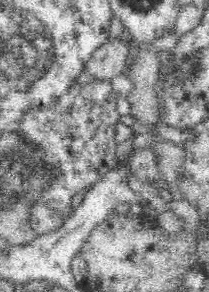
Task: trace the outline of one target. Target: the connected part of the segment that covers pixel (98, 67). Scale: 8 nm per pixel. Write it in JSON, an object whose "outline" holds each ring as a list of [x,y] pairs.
{"outline":[[[110,37],[90,56],[86,62],[86,73],[100,81],[111,81],[123,72],[131,47],[132,44],[124,43],[120,37]]]}

